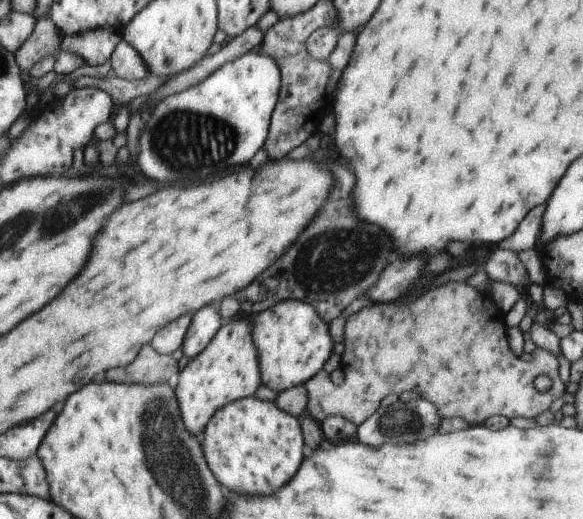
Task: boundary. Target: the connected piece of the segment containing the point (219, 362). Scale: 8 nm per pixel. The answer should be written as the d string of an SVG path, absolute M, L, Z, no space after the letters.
M242 319L223 323L207 348L198 357L189 360L179 372L175 394L178 396L184 426L200 439L216 410L229 402L254 396L261 384L258 352L252 340L252 324Z

